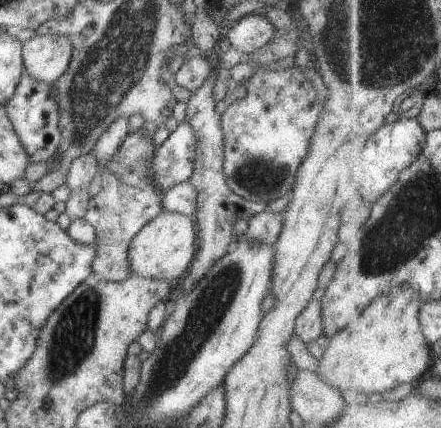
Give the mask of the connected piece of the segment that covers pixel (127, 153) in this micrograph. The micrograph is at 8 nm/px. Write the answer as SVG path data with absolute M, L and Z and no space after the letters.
M136 130L127 132L121 146L105 166L98 167L101 190L87 202L84 220L96 234L95 258L91 262L91 271L97 278L105 282L123 282L130 276L127 254L133 236L137 234L149 220L162 212L161 198L163 192L155 190L149 182L151 158L153 158L153 141L142 136Z

